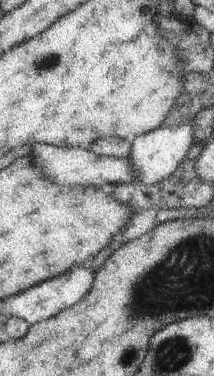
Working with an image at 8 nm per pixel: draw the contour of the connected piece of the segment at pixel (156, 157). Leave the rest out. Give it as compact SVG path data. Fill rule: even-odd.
M180 123L172 127L160 127L157 130L150 131L140 135L131 142L130 163L136 171L137 183L144 185L154 185L161 183L162 179L170 177L176 170L176 167L185 161L186 155L191 147L196 144L194 139L194 127L191 123Z

